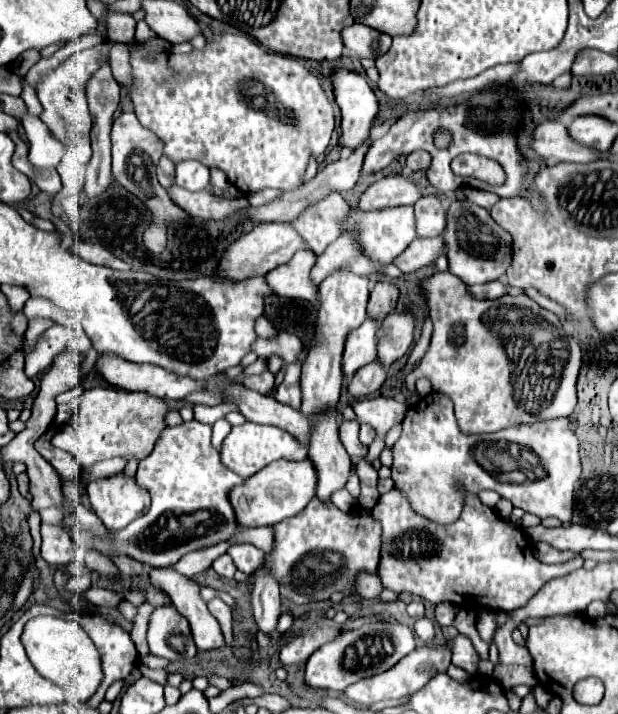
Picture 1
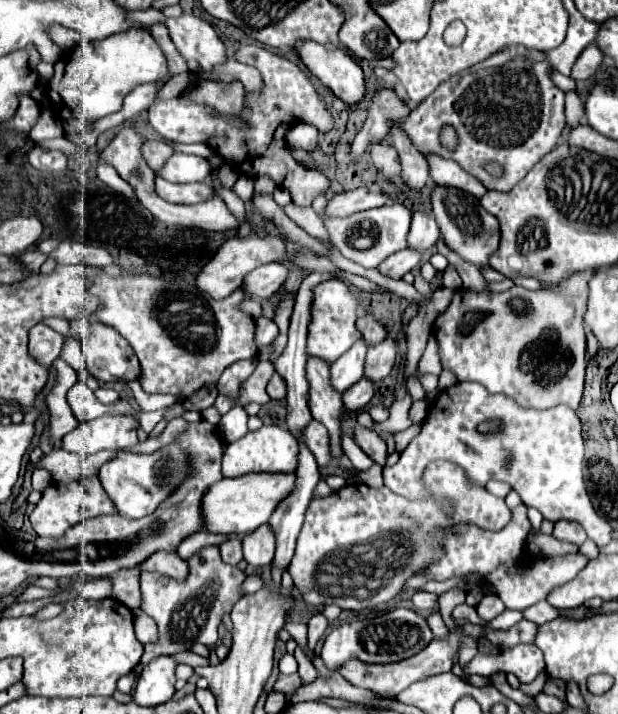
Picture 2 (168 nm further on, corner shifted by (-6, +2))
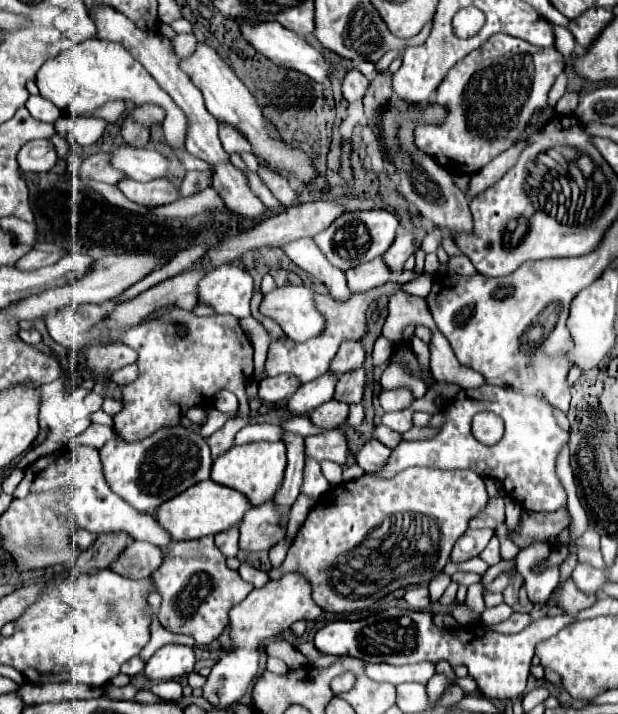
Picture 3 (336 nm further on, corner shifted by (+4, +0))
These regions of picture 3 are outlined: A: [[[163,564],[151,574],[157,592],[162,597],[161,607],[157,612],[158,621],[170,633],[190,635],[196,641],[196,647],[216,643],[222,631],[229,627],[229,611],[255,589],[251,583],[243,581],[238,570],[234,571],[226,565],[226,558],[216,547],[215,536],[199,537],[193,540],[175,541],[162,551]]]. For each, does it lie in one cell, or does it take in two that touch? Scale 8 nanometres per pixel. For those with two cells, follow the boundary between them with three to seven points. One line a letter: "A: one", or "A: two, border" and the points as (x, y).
A: one

